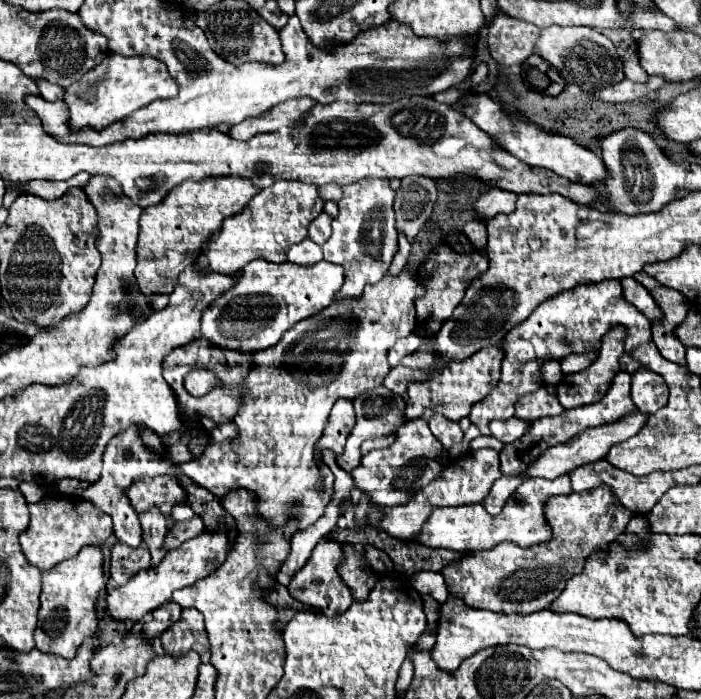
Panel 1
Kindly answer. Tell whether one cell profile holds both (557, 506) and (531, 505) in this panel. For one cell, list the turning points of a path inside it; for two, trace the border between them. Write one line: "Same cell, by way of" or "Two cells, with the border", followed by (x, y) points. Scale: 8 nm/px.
Two cells, with the border (537, 545), (548, 543), (553, 538), (553, 530), (548, 520), (546, 520), (544, 510), (549, 498), (552, 498), (552, 496), (568, 495), (573, 491)

